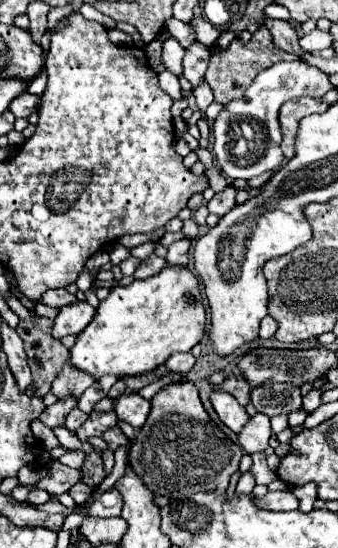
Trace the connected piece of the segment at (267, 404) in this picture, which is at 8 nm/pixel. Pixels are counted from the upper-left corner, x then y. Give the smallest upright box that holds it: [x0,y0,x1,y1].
[251,383,301,417]

